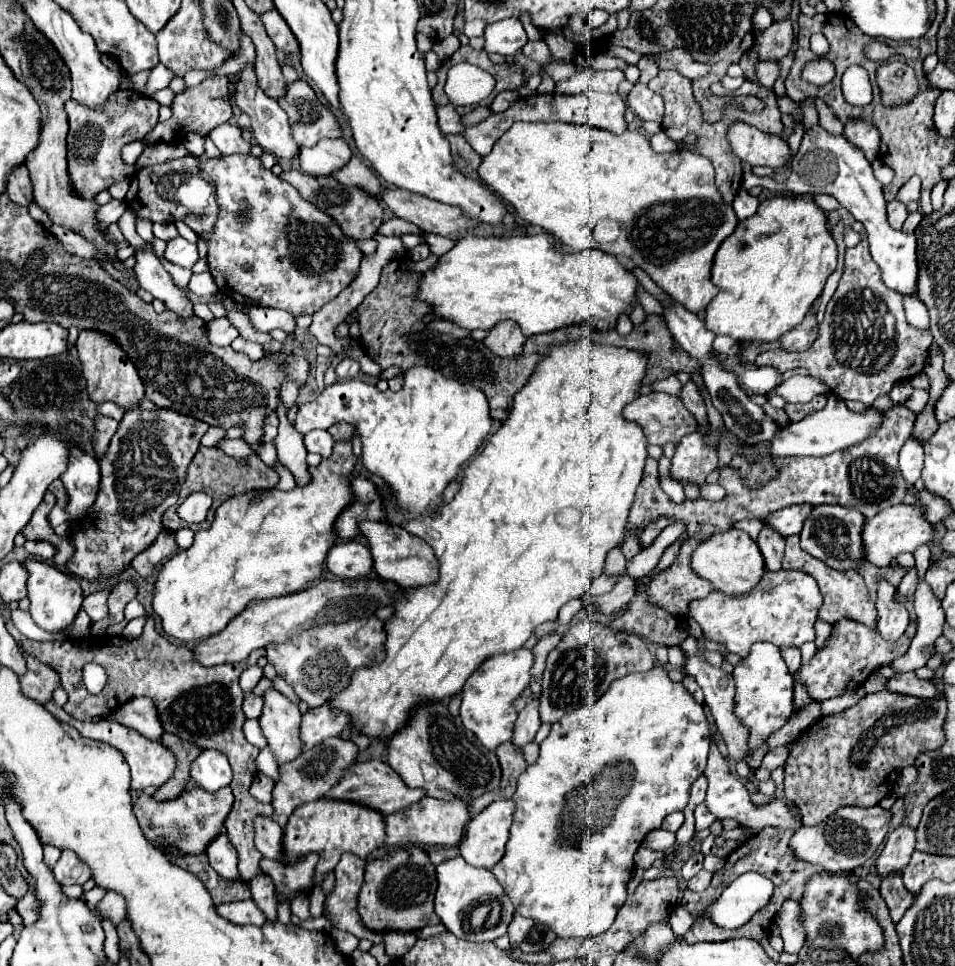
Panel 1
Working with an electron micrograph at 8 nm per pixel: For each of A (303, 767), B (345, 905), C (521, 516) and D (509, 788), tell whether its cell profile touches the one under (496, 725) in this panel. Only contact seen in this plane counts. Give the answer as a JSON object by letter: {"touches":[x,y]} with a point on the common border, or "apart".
{"A":"apart","B":"apart","C":{"touches":[484,661]},"D":{"touches":[501,743]}}

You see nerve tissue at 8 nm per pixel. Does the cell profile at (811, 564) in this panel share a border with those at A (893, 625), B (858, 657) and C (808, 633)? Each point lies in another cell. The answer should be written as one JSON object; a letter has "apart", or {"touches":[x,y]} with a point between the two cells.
{"A":{"touches":[877,615]},"B":{"touches":[855,622]},"C":{"touches":[816,583]}}

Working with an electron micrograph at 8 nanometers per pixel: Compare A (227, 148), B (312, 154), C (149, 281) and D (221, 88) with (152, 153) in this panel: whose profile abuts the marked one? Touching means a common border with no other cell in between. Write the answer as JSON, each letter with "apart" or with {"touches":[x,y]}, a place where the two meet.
{"A":"apart","B":"apart","C":"apart","D":{"touches":[164,143]}}

